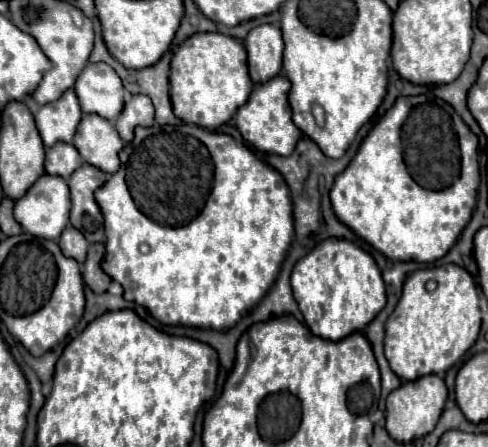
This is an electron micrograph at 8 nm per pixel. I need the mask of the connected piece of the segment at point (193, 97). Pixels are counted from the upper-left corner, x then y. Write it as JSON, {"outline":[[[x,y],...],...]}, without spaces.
{"outline":[[[195,33],[179,45],[171,59],[169,85],[173,111],[179,119],[205,129],[217,129],[233,117],[253,89],[247,71],[247,51],[235,37],[223,33]]]}

